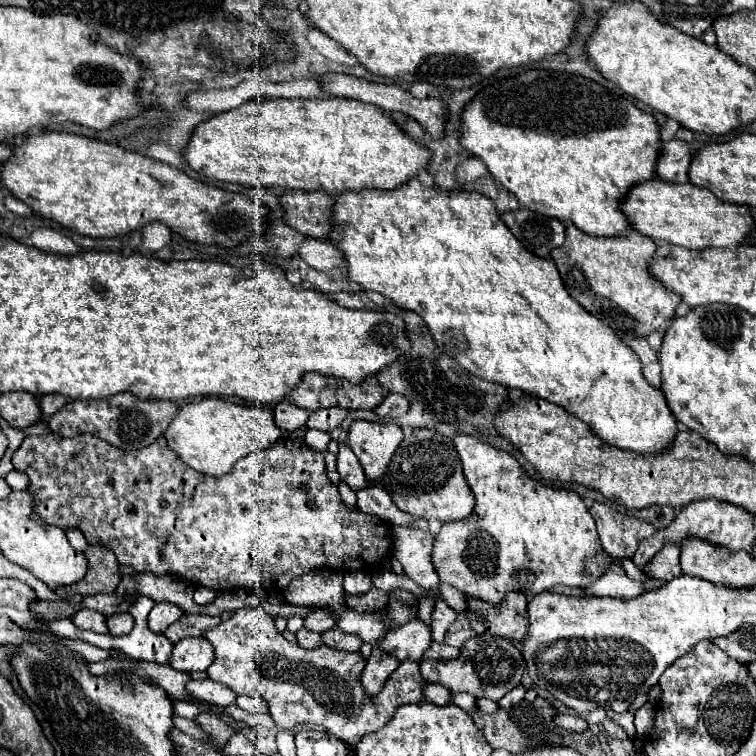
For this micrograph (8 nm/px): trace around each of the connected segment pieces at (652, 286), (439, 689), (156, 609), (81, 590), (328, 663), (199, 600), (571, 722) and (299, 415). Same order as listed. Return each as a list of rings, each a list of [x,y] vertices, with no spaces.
[[[566,223],[566,241],[562,247],[552,249],[550,257],[556,263],[564,287],[576,299],[588,313],[604,321],[608,327],[616,329],[624,343],[628,343],[634,337],[644,337],[650,331],[664,331],[668,327],[668,321],[674,317],[674,309],[680,305],[680,297],[672,295],[672,291],[664,291],[656,279],[648,275],[648,259],[652,259],[656,245],[652,239],[640,235],[638,231],[628,231],[620,237],[592,237],[576,229],[572,223]]]
[[[425,681],[423,684],[424,699],[436,705],[450,705],[450,693],[446,691],[446,687],[440,684],[434,684]]]
[[[168,601],[157,602],[152,607],[152,611],[150,611],[150,617],[148,617],[150,625],[148,627],[154,633],[162,633],[162,631],[166,631],[168,625],[172,625],[174,621],[178,621],[182,615],[184,615],[184,611],[178,605],[168,603]]]
[[[88,545],[84,551],[88,559],[88,571],[82,581],[60,587],[56,593],[66,595],[98,595],[98,593],[114,593],[118,583],[122,581],[120,565],[112,557],[112,551],[104,551],[104,547]]]
[[[242,607],[230,619],[206,629],[202,637],[214,647],[214,661],[206,671],[208,677],[228,685],[236,695],[262,697],[278,729],[298,731],[310,725],[354,747],[360,735],[384,727],[400,705],[422,701],[422,675],[416,661],[402,661],[384,689],[372,699],[360,687],[360,671],[364,669],[360,653],[346,653],[326,645],[302,649],[282,637],[274,627],[274,617],[262,607]]]
[[[198,587],[198,589],[194,591],[194,603],[200,605],[200,607],[212,603],[214,599],[216,599],[216,591],[212,591],[212,589],[208,589],[208,587]]]
[[[556,713],[556,715],[554,715],[554,723],[556,723],[556,725],[562,729],[576,732],[582,732],[588,728],[585,720],[582,721],[580,717],[570,715],[570,713]]]
[[[282,399],[280,403],[276,403],[272,407],[272,413],[274,413],[276,425],[282,431],[288,431],[288,433],[292,433],[292,431],[296,431],[300,427],[306,427],[306,421],[308,421],[308,411],[296,407],[288,399]]]

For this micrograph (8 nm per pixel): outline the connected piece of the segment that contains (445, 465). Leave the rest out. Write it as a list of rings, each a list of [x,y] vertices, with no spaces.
[[[414,429],[412,435],[400,443],[382,481],[396,507],[416,519],[440,519],[442,523],[460,521],[474,509],[474,495],[464,479],[462,461],[452,439],[432,429]]]

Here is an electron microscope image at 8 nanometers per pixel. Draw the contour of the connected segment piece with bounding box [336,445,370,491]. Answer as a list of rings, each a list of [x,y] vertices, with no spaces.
[[[340,445],[340,453],[338,453],[338,473],[342,477],[344,483],[348,483],[352,487],[352,491],[360,491],[364,487],[370,485],[370,481],[366,479],[360,461],[356,459],[356,455],[350,451],[348,445]]]

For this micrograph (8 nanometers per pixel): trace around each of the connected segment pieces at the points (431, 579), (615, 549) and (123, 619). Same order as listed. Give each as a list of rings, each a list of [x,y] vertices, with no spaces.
[[[394,527],[392,535],[394,535],[394,557],[402,563],[404,573],[426,589],[436,587],[440,579],[430,559],[434,537],[426,531],[408,527]]]
[[[594,503],[590,513],[596,521],[604,551],[616,559],[632,559],[640,541],[656,533],[654,525],[626,513],[618,513],[602,503]]]
[[[128,612],[108,615],[106,621],[110,621],[106,625],[108,625],[108,631],[110,631],[112,636],[127,635],[132,630],[132,615]]]

